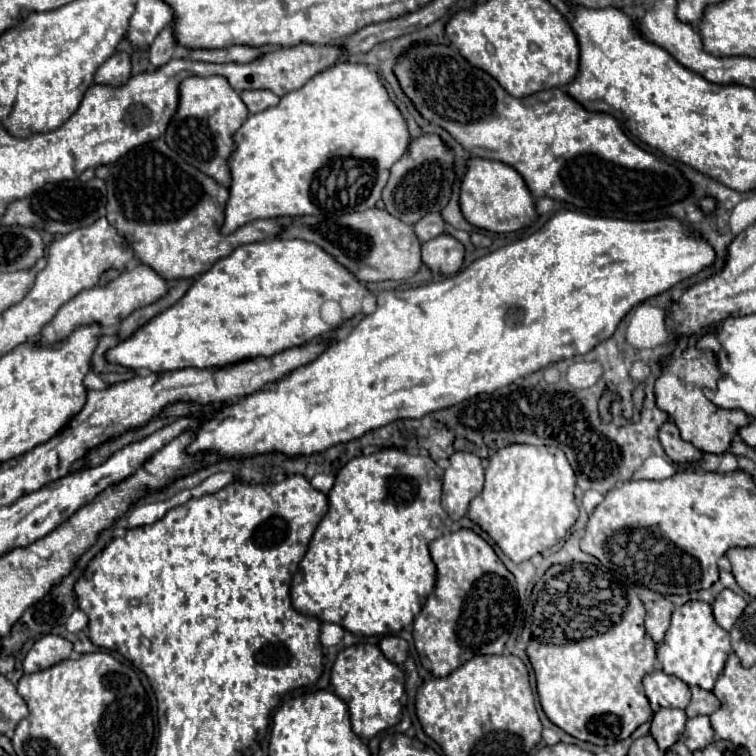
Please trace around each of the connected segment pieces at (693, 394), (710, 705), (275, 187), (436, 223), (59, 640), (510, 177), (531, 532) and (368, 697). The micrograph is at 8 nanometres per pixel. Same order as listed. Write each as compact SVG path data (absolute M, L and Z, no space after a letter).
M684 348L680 356L672 360L660 360L662 374L656 378L654 394L656 394L656 406L664 410L678 426L680 436L686 442L692 442L698 450L710 452L710 454L724 454L730 446L732 436L738 432L738 428L750 424L750 416L738 410L722 410L714 406L706 396L702 394L704 386L714 386L718 378L722 376L716 368L714 352L712 350L698 350L698 348Z
M698 686L692 688L692 700L686 708L686 714L692 718L692 716L698 716L698 714L712 714L720 708L720 700L712 694L712 692L706 692Z
M356 62L334 64L334 66L326 68L324 72L316 74L314 78L310 78L300 90L294 90L294 92L288 92L286 96L282 96L278 106L268 108L268 110L258 112L258 114L250 114L248 120L234 132L232 138L234 138L234 146L236 146L230 154L230 160L228 160L232 184L228 188L230 196L228 196L228 202L226 202L226 208L224 208L224 224L220 228L220 234L232 234L234 230L238 230L238 226L244 226L244 224L248 224L252 220L258 220L258 218L268 220L268 218L302 216L302 214L348 214L348 212L370 210L380 200L380 192L386 186L392 164L398 162L398 158L406 152L406 146L410 142L406 122L400 116L394 102L388 98L388 92L384 92L384 86L380 82L378 72L370 70L366 64L356 64Z
M426 214L424 218L420 218L416 224L412 224L412 230L416 232L420 242L428 242L430 238L436 238L444 232L444 222L440 214Z
M46 634L30 648L28 656L24 658L24 674L46 670L70 658L70 654L72 654L72 642L56 634Z
M468 158L466 172L460 180L460 210L472 226L488 230L488 232L514 232L514 230L528 226L532 220L536 220L534 198L530 196L522 176L512 166L494 162L494 160L486 160L486 158Z
M510 444L500 448L486 468L484 490L470 502L468 516L474 520L488 536L502 548L502 552L512 562L530 560L534 554L540 554L560 542L570 526L578 518L578 506L574 502L576 474L566 458L566 454L556 446L530 446L530 444Z
M354 644L344 648L332 668L332 684L336 694L350 706L350 720L354 734L372 738L378 732L394 726L402 718L400 698L404 694L404 672L386 660L374 644Z

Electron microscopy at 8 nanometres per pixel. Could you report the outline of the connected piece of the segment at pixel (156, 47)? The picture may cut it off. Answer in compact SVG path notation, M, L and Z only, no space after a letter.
M170 24L168 28L164 28L164 30L158 34L158 38L154 40L154 44L150 46L150 54L148 54L150 64L152 64L154 68L160 68L160 66L164 66L168 60L172 60L174 52L176 52L176 40L174 40L174 34L172 34L172 24Z

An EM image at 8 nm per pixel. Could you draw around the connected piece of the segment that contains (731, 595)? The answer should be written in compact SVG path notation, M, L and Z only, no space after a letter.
M724 590L718 594L716 602L712 604L712 610L714 610L714 618L716 622L724 628L724 630L730 630L734 626L734 622L738 620L738 616L742 614L746 606L746 600L742 596L738 596L736 592L732 590Z

